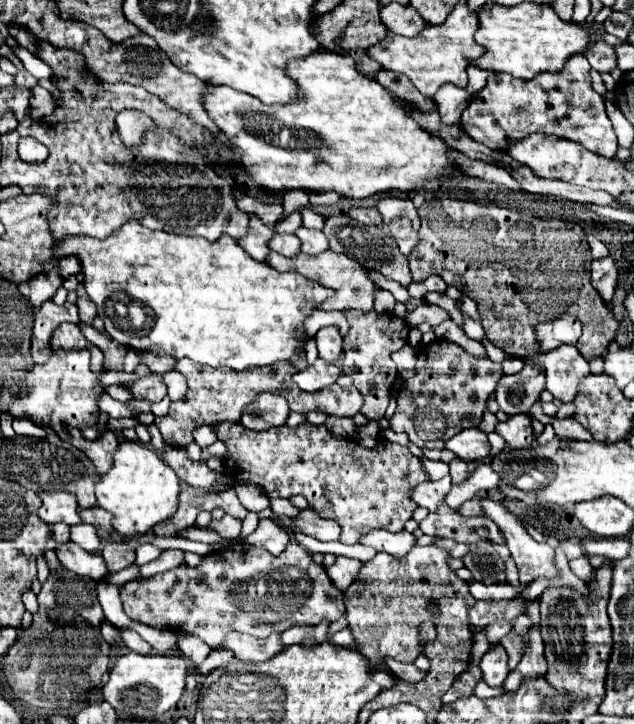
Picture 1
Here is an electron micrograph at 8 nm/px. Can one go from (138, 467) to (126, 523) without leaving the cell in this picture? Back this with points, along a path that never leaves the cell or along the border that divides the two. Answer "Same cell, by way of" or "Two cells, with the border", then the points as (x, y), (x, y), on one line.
Same cell, by way of (135, 497)

